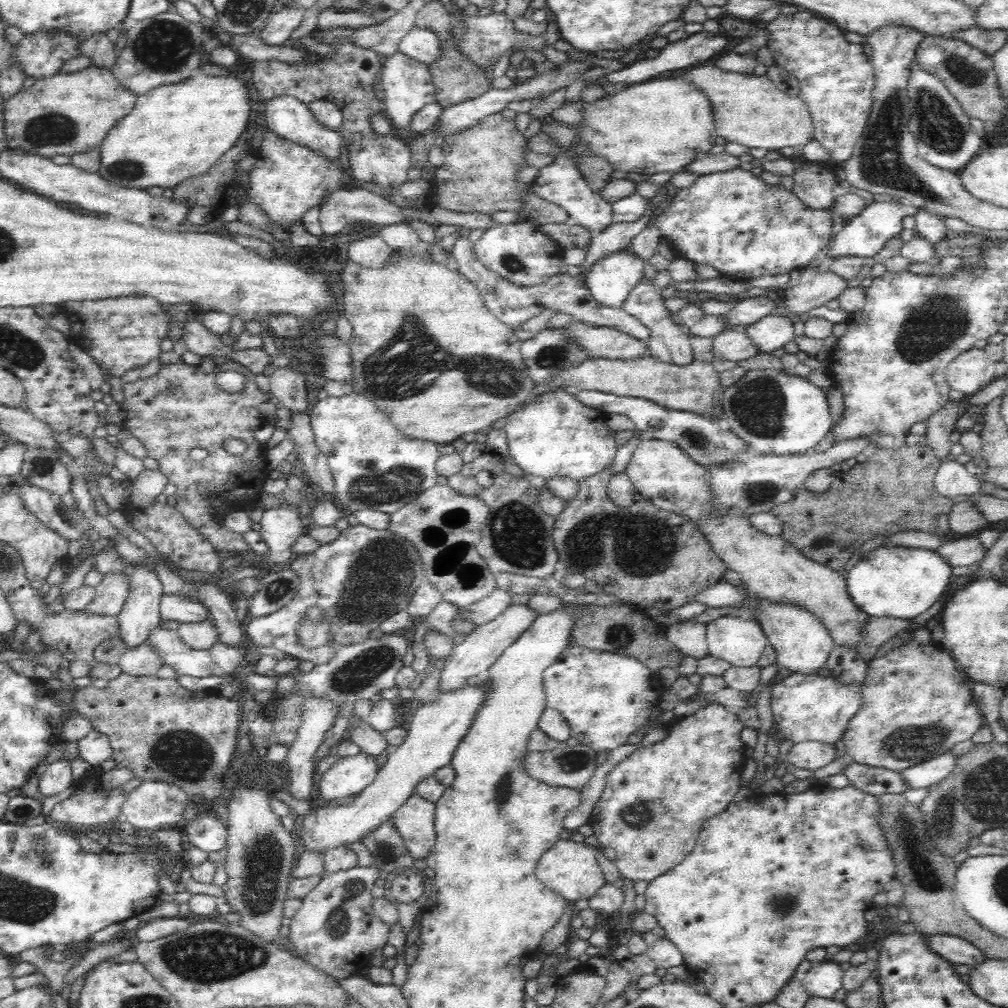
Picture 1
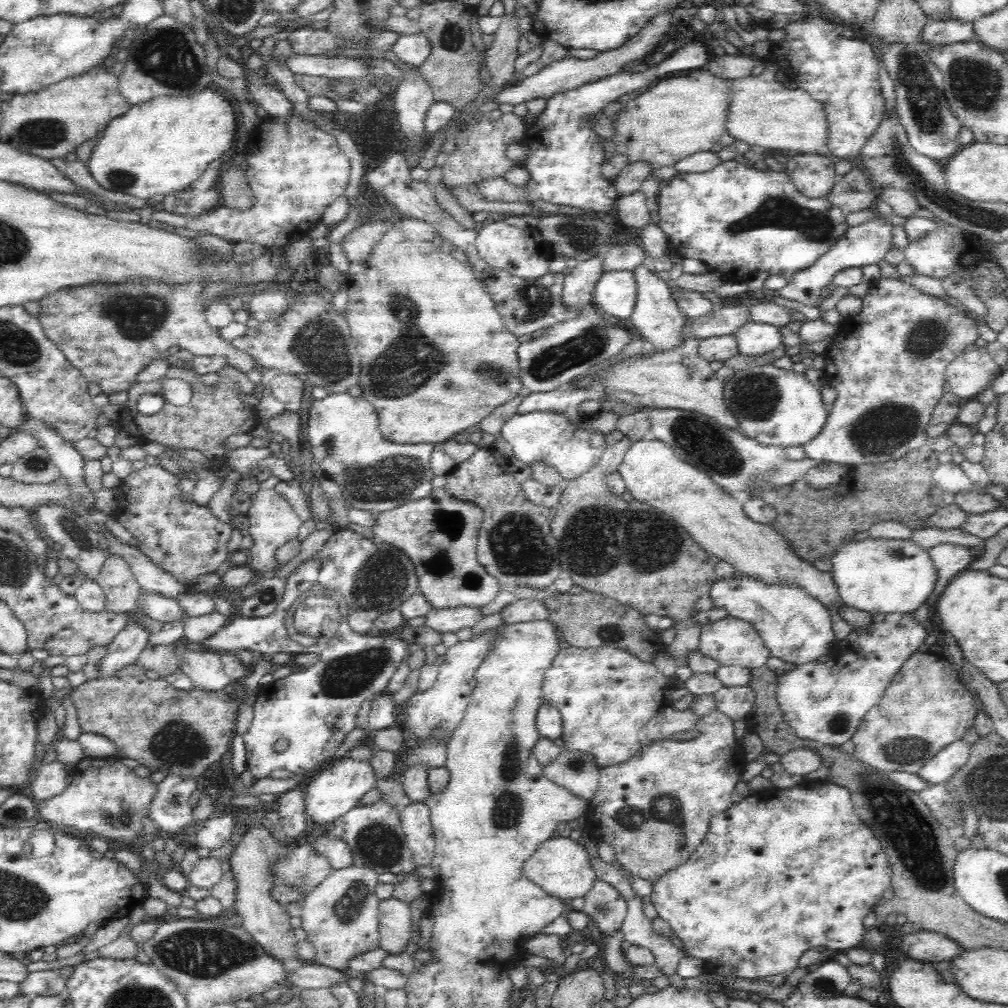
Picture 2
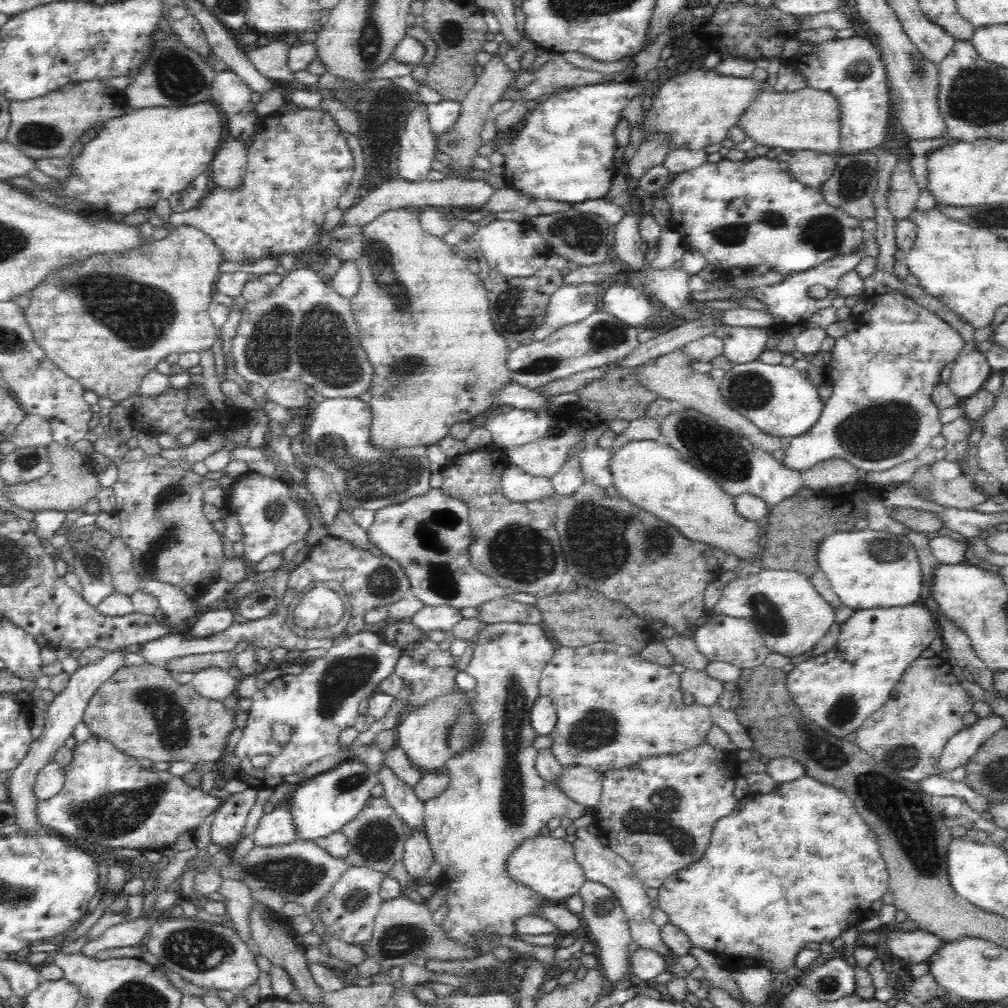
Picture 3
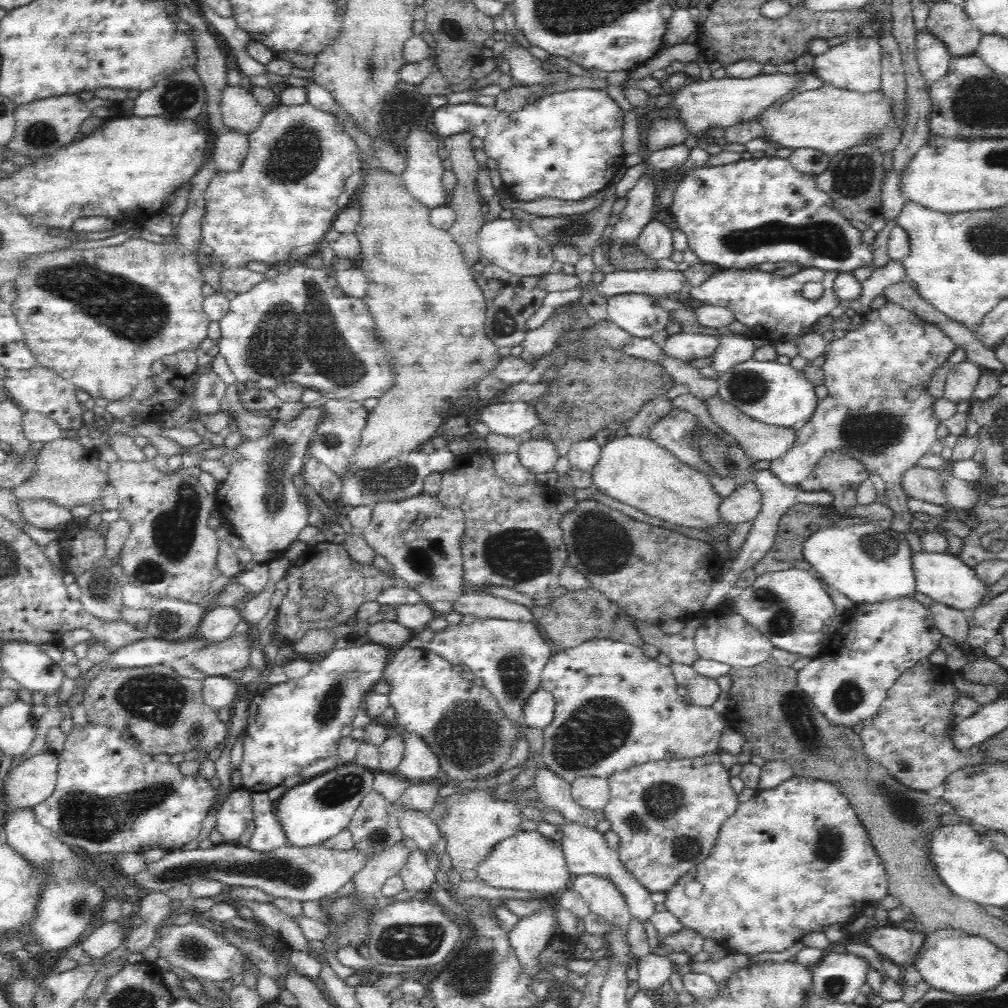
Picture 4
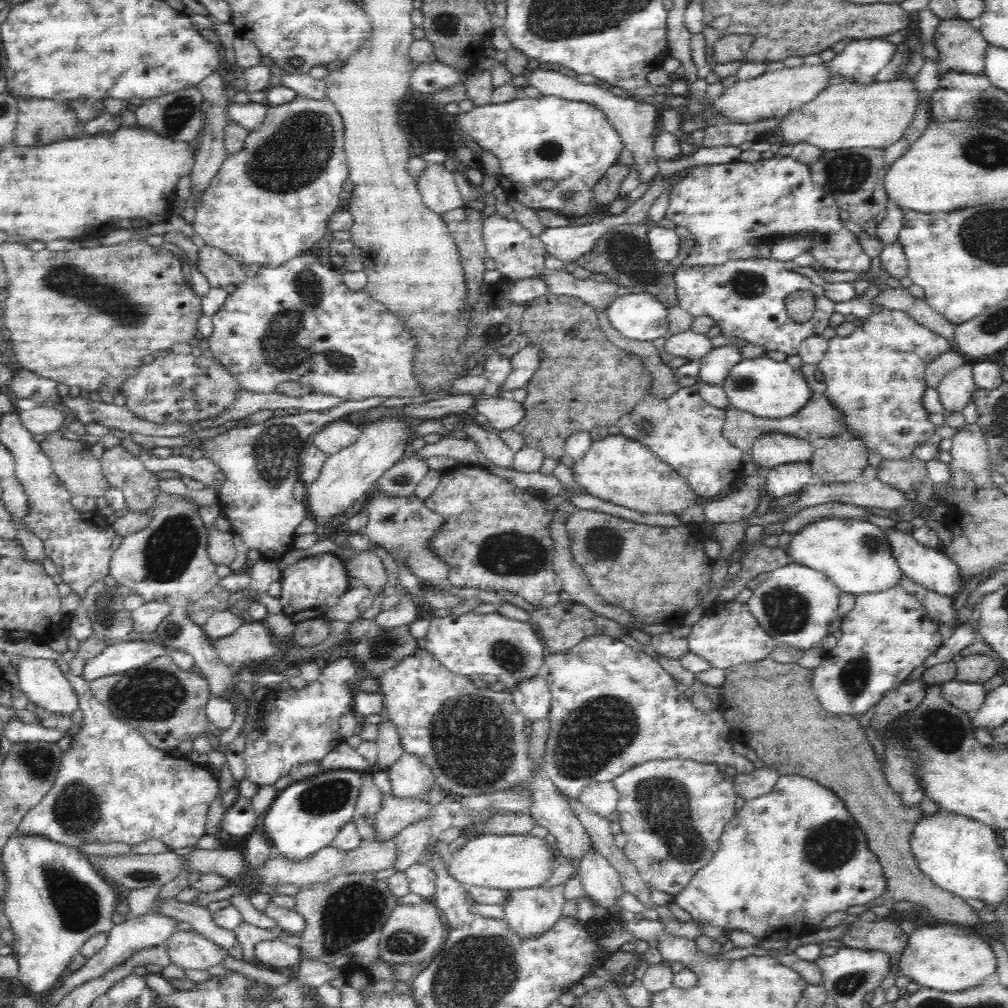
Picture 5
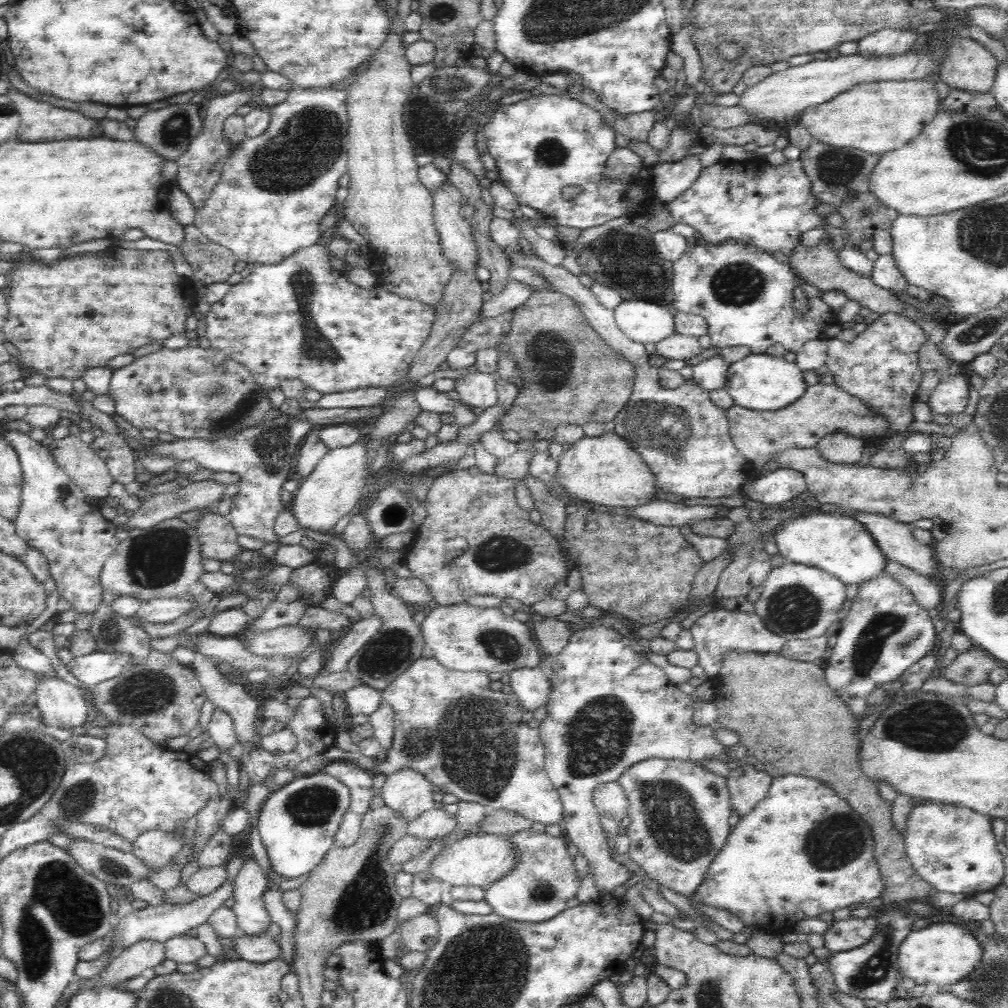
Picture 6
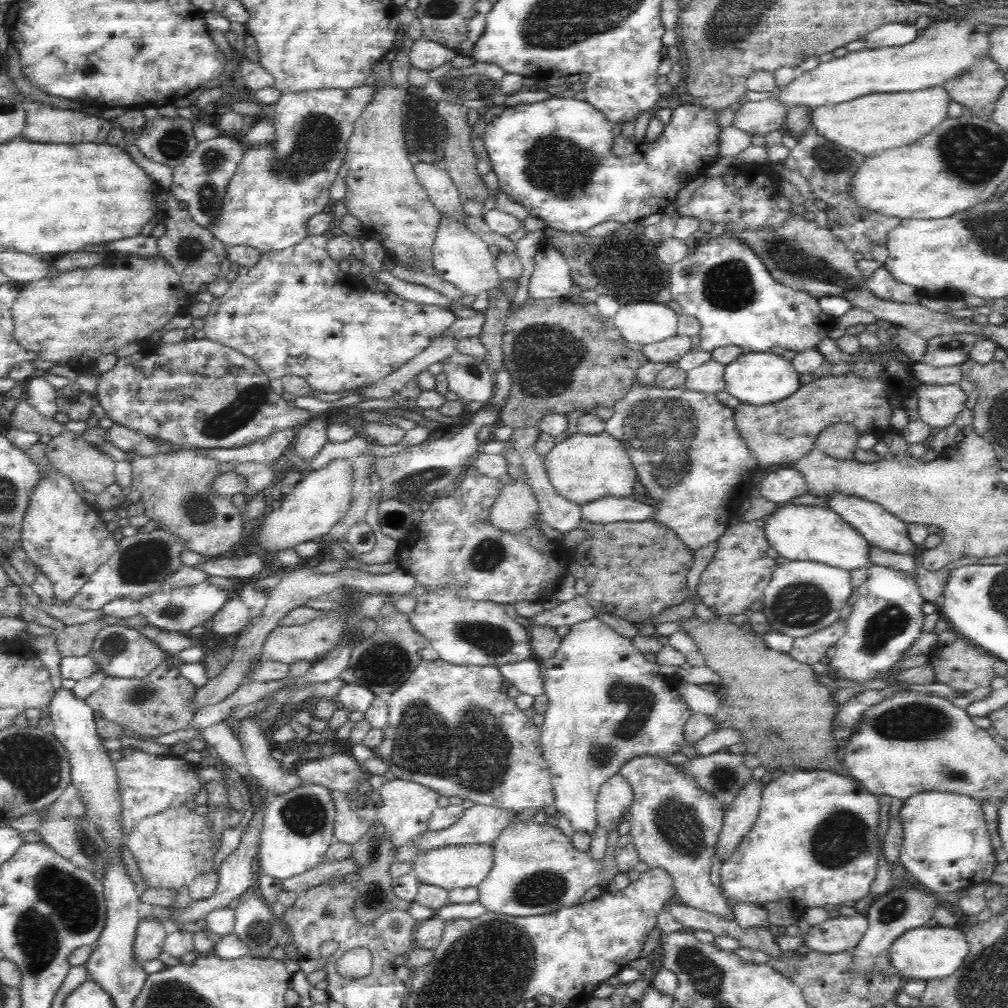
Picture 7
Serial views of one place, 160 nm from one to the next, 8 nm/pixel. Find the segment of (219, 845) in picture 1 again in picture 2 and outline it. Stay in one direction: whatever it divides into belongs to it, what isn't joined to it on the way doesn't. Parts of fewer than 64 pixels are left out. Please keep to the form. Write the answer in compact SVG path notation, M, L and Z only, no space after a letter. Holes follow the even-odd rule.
M220 815L218 818L211 816L202 824L202 828L192 836L190 841L197 848L216 850L230 841L235 825L236 821L232 816Z

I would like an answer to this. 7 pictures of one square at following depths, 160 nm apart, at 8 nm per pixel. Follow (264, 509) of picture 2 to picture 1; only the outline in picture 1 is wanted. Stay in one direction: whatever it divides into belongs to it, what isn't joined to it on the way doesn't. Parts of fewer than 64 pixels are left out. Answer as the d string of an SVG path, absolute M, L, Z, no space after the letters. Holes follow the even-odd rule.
M284 502L280 508L264 510L259 522L260 526L262 526L260 534L262 534L262 538L264 538L264 542L266 542L269 548L268 552L264 555L266 564L269 562L270 566L273 566L278 563L286 563L294 558L292 552L293 546L300 536L307 533L308 528L307 525L302 524L300 521L297 508Z

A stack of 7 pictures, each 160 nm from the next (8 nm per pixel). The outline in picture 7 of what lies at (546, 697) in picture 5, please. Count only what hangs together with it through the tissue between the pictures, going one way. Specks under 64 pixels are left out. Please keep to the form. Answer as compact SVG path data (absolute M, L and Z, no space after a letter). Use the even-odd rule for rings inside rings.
M524 659L522 662L508 663L499 666L499 671L503 678L516 686L520 694L528 694L528 696L536 698L543 693L543 671L537 659Z

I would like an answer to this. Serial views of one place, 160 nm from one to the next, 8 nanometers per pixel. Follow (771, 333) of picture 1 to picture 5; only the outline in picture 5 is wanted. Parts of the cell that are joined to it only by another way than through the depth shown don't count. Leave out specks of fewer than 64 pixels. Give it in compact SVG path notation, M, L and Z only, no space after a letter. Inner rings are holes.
M735 344L714 347L704 359L699 361L701 368L698 377L704 382L720 385L729 370L742 360L744 360L742 347L737 347Z

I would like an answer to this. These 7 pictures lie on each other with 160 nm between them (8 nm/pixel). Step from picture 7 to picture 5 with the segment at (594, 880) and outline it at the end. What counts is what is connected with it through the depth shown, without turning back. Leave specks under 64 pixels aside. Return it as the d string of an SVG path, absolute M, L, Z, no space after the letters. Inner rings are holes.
M563 885L511 890L509 894L510 900L504 904L505 921L524 941L548 932L562 917Z

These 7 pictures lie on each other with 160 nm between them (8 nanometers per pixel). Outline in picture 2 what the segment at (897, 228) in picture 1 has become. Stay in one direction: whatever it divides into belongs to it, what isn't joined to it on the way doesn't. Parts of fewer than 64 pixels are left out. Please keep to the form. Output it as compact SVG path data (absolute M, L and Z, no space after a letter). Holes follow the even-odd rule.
M875 214L872 218L856 226L850 226L844 230L844 234L836 240L834 246L830 246L812 266L800 270L791 276L788 286L778 290L777 296L788 300L800 302L806 306L819 306L823 296L823 287L830 285L834 274L840 270L846 270L848 266L865 267L876 264L882 260L893 245L892 231L894 224L882 217L882 214Z

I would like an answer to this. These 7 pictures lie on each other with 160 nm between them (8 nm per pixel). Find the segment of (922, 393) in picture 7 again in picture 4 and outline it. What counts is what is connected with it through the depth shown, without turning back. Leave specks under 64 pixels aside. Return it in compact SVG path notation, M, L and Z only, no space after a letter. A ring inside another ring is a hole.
M968 360L955 365L947 374L945 398L955 403L971 401L981 374L982 368Z

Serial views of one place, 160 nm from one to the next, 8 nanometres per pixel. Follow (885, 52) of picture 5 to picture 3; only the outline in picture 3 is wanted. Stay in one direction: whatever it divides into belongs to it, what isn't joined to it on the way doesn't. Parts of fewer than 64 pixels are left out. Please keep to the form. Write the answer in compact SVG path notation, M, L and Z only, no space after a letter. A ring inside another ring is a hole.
M855 35L822 42L798 40L798 50L786 64L798 71L808 88L836 97L840 111L840 155L873 152L887 140L891 120L891 90L886 67L872 41Z

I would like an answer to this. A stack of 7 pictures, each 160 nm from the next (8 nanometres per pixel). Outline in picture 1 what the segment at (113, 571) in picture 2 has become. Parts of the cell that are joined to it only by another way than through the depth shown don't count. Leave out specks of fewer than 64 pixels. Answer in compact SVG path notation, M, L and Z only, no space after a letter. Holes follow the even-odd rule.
M128 574L103 575L103 581L95 588L95 595L84 608L86 613L117 615L128 596Z

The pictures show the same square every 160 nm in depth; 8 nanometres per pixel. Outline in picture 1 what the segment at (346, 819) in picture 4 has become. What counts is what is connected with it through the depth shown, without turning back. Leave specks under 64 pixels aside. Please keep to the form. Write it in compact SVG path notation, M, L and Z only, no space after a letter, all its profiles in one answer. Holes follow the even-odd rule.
M362 750L354 756L340 758L320 780L320 802L323 806L334 806L328 805L329 799L356 796L375 782L379 770L377 758Z

